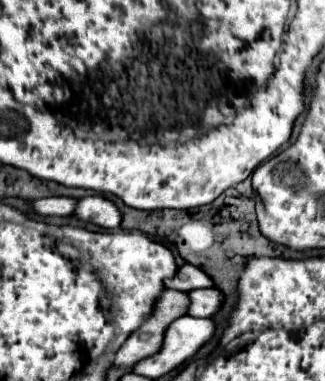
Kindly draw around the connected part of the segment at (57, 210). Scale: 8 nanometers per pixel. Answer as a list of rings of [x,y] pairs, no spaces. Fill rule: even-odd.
[[[46,197],[32,201],[30,209],[42,217],[66,217],[74,211],[76,203],[78,201],[70,197]]]

